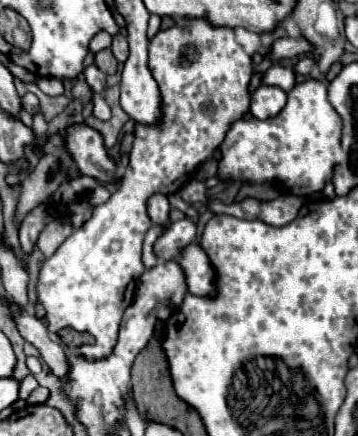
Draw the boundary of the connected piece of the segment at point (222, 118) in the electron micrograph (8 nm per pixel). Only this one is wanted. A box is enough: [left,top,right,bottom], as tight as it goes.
[35,19,251,361]

